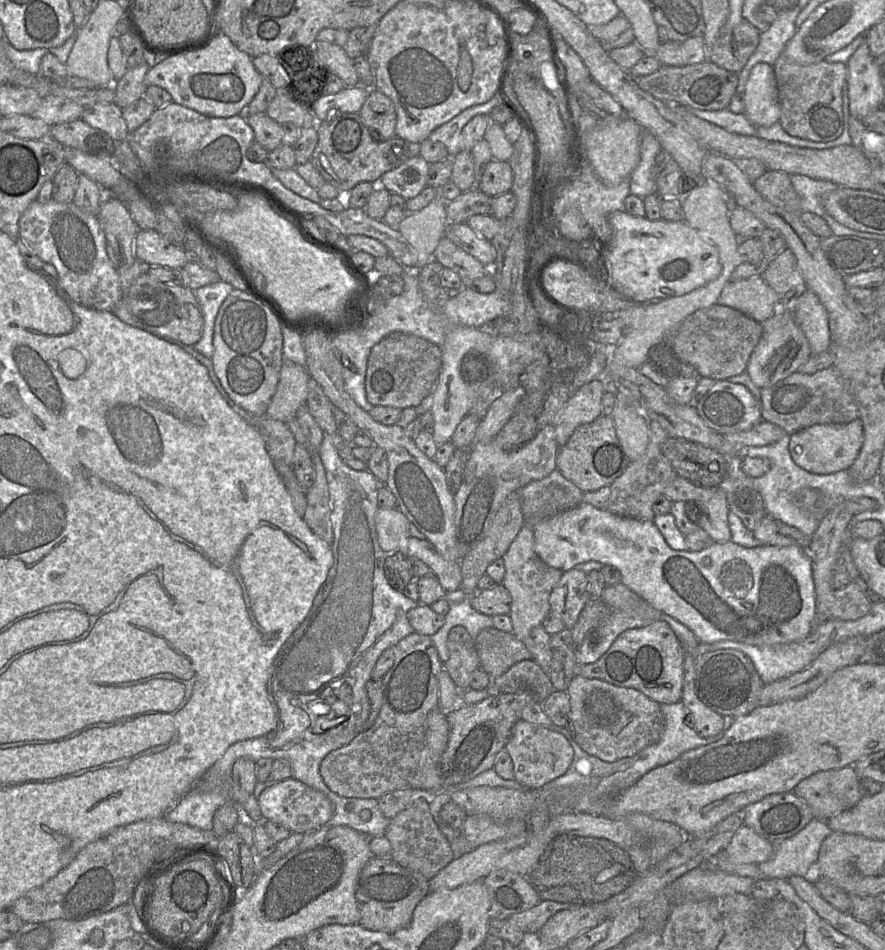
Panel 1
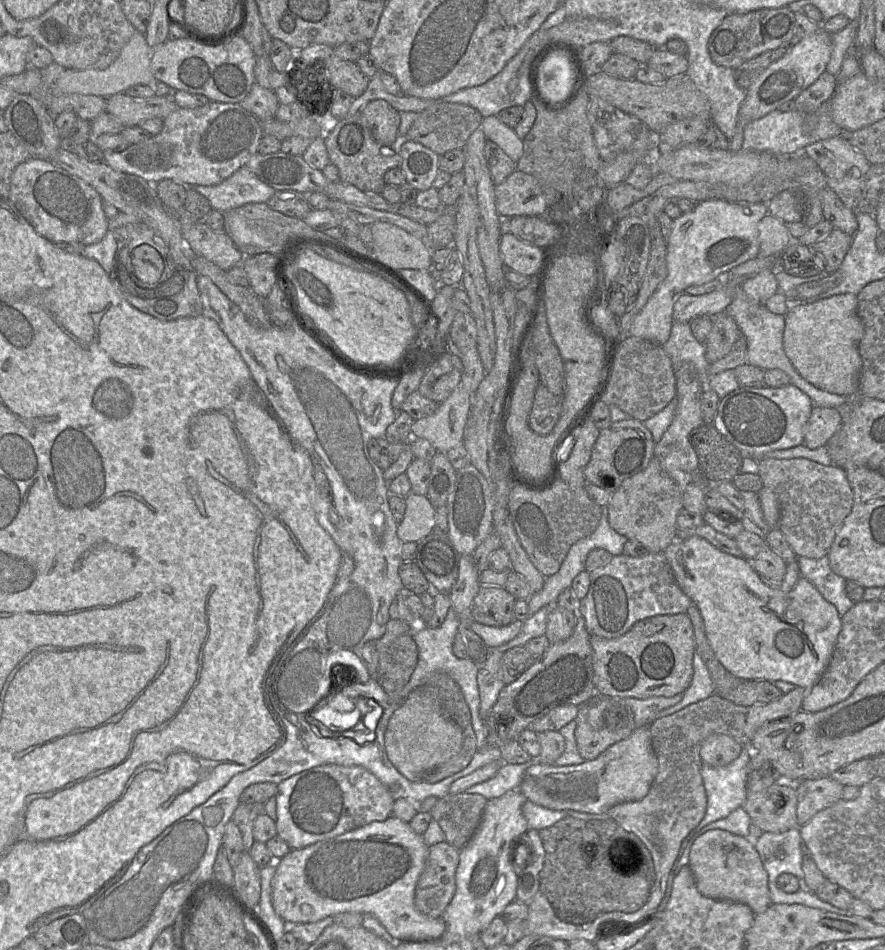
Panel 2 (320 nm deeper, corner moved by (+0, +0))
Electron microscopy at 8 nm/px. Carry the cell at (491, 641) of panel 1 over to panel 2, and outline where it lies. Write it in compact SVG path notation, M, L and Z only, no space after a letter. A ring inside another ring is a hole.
M687 613L648 617L636 622L620 637L590 637L593 651L593 683L603 697L671 697L684 692L693 676L695 638Z

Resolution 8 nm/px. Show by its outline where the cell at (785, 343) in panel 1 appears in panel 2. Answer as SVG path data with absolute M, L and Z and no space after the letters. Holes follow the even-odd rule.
M844 293L812 303L802 303L785 314L783 348L787 358L798 373L817 388L838 395L859 395L862 359L858 345L864 334L864 326L857 311L855 294Z

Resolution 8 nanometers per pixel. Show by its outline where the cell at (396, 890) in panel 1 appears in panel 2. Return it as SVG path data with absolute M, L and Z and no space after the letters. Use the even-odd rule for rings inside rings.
M447 842L436 843L429 847L425 867L417 881L414 903L416 908L430 917L441 917L452 900L456 890L456 869L460 851Z

